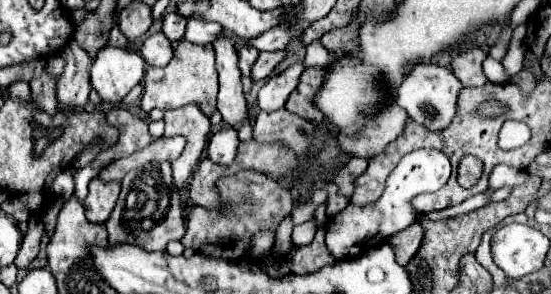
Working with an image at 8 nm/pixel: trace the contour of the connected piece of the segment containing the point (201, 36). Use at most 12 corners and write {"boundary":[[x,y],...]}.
{"boundary":[[189,17],[185,39],[211,43],[221,25]]}

